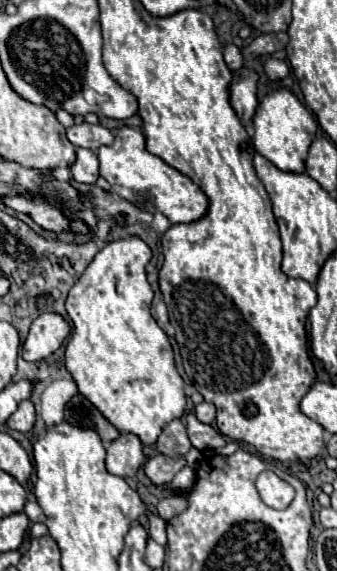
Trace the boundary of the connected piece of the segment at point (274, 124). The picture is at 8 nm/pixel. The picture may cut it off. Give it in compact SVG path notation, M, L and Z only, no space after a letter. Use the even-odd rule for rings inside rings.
M276 88L260 100L256 108L256 116L254 116L254 130L256 134L252 144L264 158L268 158L280 170L304 172L304 160L316 136L318 124L314 116L310 114L310 110L290 90Z

